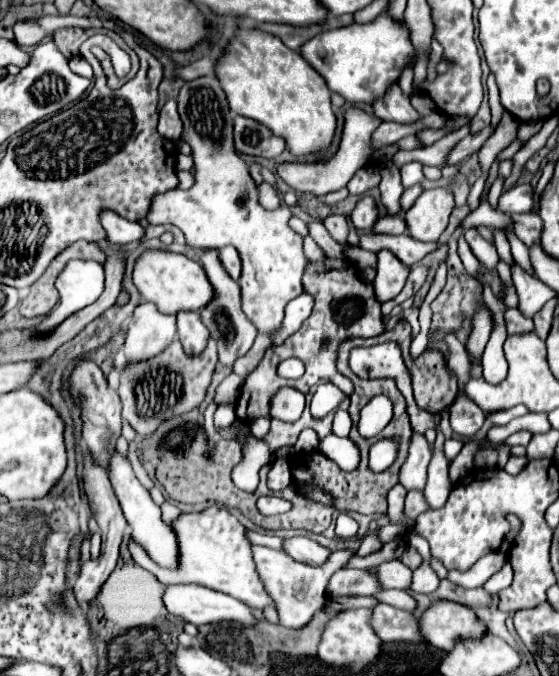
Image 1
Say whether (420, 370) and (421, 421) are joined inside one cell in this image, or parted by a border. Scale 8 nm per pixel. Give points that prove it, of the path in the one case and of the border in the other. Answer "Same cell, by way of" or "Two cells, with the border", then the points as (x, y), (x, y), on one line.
Two cells, with the border (410, 386), (413, 388), (413, 395), (415, 396), (416, 402), (420, 405), (420, 408), (423, 408), (425, 411), (431, 412), (432, 414), (439, 413)

